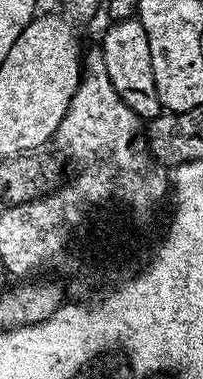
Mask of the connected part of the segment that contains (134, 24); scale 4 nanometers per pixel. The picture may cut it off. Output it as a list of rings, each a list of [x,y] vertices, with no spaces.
[[[137,17],[107,25],[106,35],[102,38],[100,49],[104,56],[104,68],[108,68],[108,80],[112,80],[112,88],[143,120],[158,118],[164,113],[160,100],[160,92],[156,92],[156,76],[152,72],[152,52],[148,48],[148,32],[144,32],[144,24]]]

